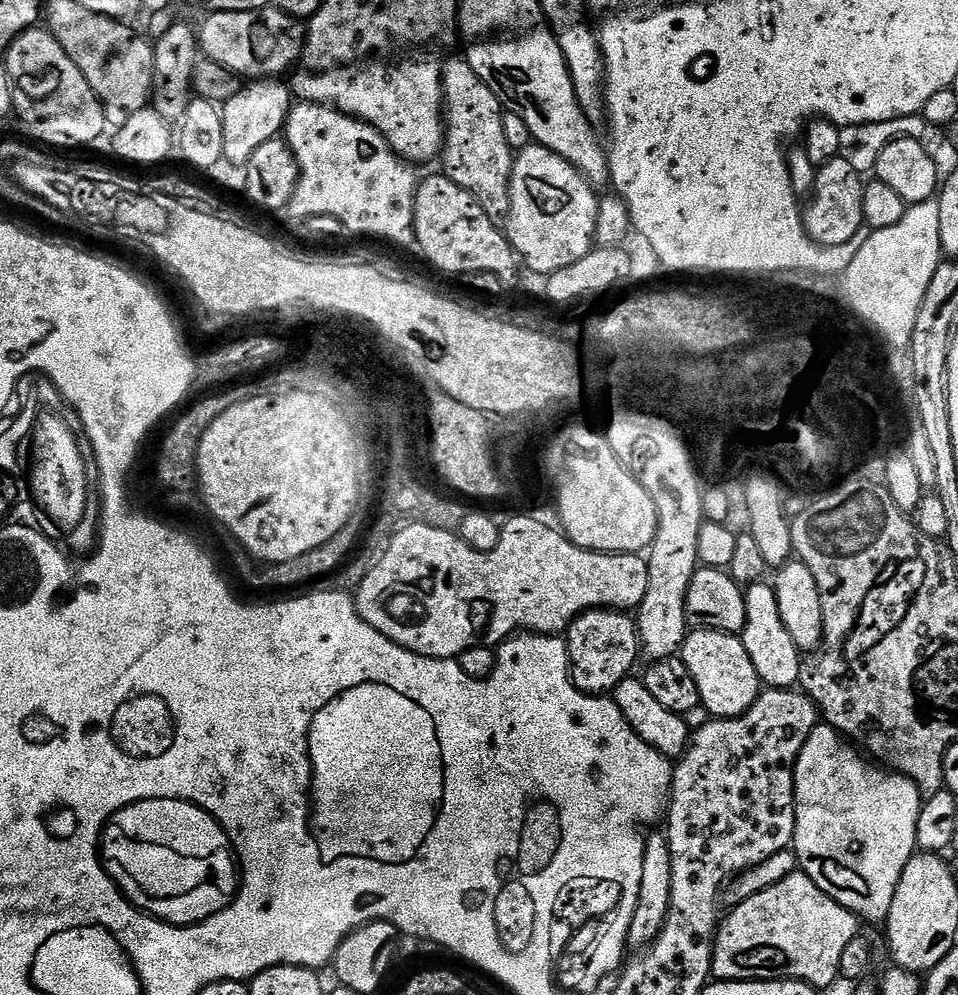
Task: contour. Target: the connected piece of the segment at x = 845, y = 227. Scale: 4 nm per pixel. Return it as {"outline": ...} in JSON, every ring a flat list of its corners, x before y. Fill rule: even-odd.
{"outline":[[842,158,830,161,817,172,820,173,816,176,816,189,812,192,812,201,809,202,808,208,806,204,802,212,804,229,808,231,809,238,821,248,837,248,843,244,852,244,861,235,860,228,865,227,866,184,860,181,861,173,857,165,846,162]]}

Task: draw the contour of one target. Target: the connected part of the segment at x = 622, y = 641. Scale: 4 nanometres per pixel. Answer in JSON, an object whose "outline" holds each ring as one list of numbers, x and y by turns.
{"outline":[[593,610,583,612,572,621,566,633,568,663,572,683,577,690,589,694,612,694,623,680,633,675,636,655,641,655,638,624,631,615,620,610]]}

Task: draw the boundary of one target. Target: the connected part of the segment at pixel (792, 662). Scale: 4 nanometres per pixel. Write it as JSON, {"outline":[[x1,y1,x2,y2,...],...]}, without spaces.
{"outline":[[771,583,747,585,744,593,746,602,746,622,742,639,746,646,746,654,750,654,750,662,754,662,754,670,758,670,761,685,773,688,795,689,800,680,801,649,796,647,794,638,790,638,790,630,782,622,778,614,778,598,775,587]]}

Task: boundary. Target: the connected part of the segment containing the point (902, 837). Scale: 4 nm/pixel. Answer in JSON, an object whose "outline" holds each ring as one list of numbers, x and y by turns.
{"outline":[[826,722,817,723,796,763,794,853,800,859,799,871,809,876,830,898,834,898,834,902,853,912,861,921,869,920,876,924,879,920,880,923,887,921,898,882,917,851,916,827,922,793,914,781,867,762,872,763,836,729]]}

